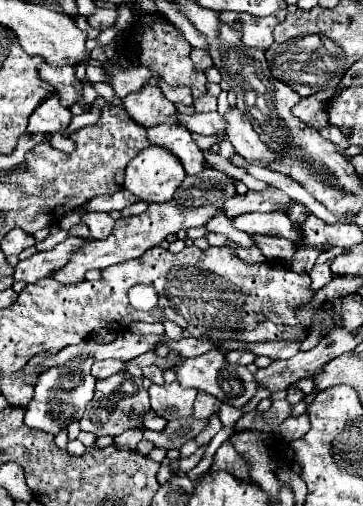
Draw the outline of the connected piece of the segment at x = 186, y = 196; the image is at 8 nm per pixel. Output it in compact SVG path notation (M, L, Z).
M206 167L204 171L200 171L194 177L186 175L184 185L180 185L180 189L176 191L176 197L172 197L172 201L166 201L160 205L154 203L142 215L118 219L116 227L112 229L112 233L106 239L92 241L86 245L86 249L78 249L76 253L72 253L72 261L64 269L60 269L60 273L56 273L52 279L56 279L58 283L64 283L64 285L80 283L80 281L84 281L84 273L90 269L106 269L110 265L116 265L116 263L122 263L128 259L136 259L144 251L160 245L170 233L206 225L210 221L210 217L218 211L220 203L224 203L226 199L236 195L234 181L236 181L234 177L230 177L218 169L210 169L210 167Z

